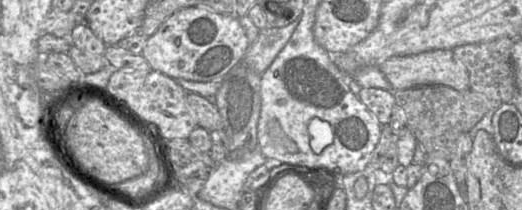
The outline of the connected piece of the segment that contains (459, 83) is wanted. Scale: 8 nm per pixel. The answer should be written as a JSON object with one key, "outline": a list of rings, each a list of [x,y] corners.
{"outline":[[[448,49],[431,50],[415,55],[393,56],[379,64],[378,68],[394,90],[432,85],[445,85],[457,91],[465,91],[470,88],[467,70],[456,61],[452,50]]]}

